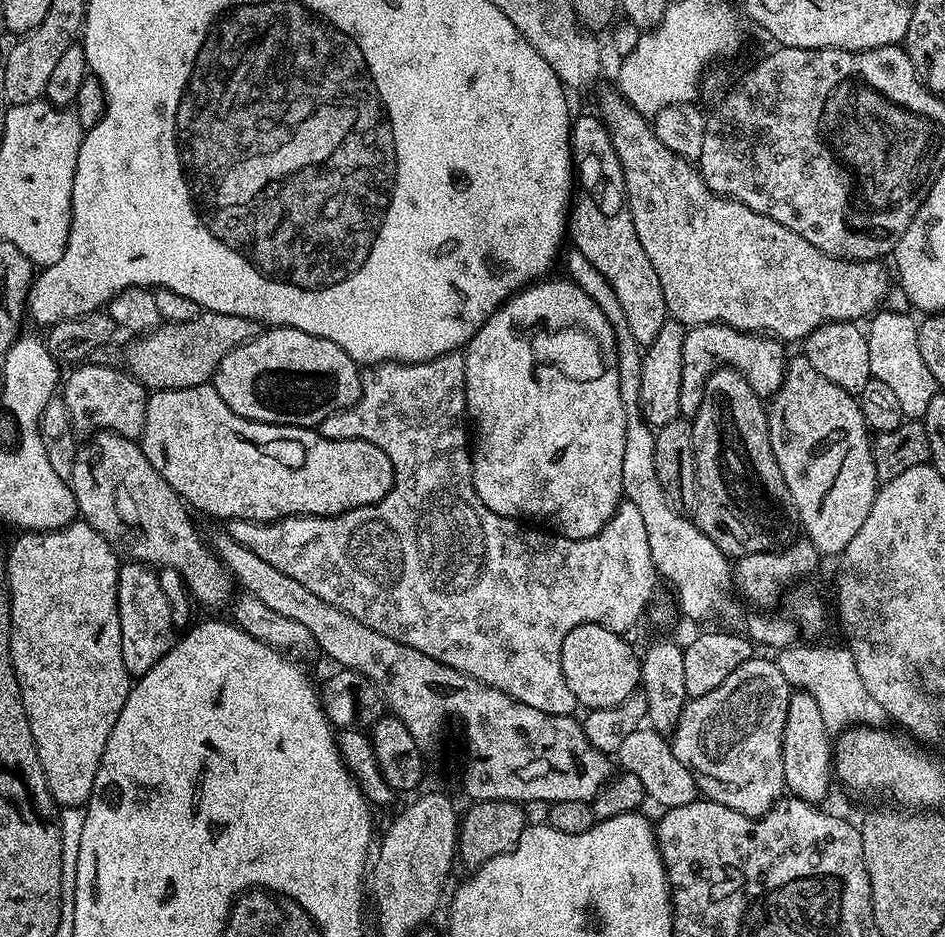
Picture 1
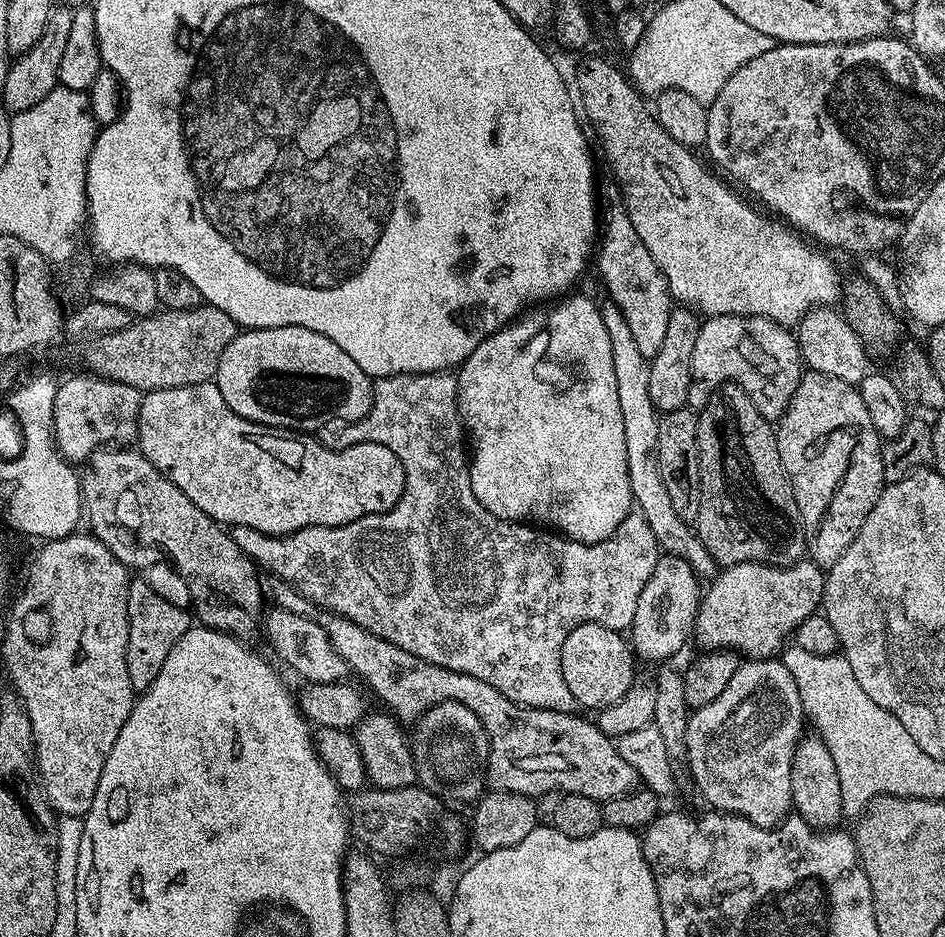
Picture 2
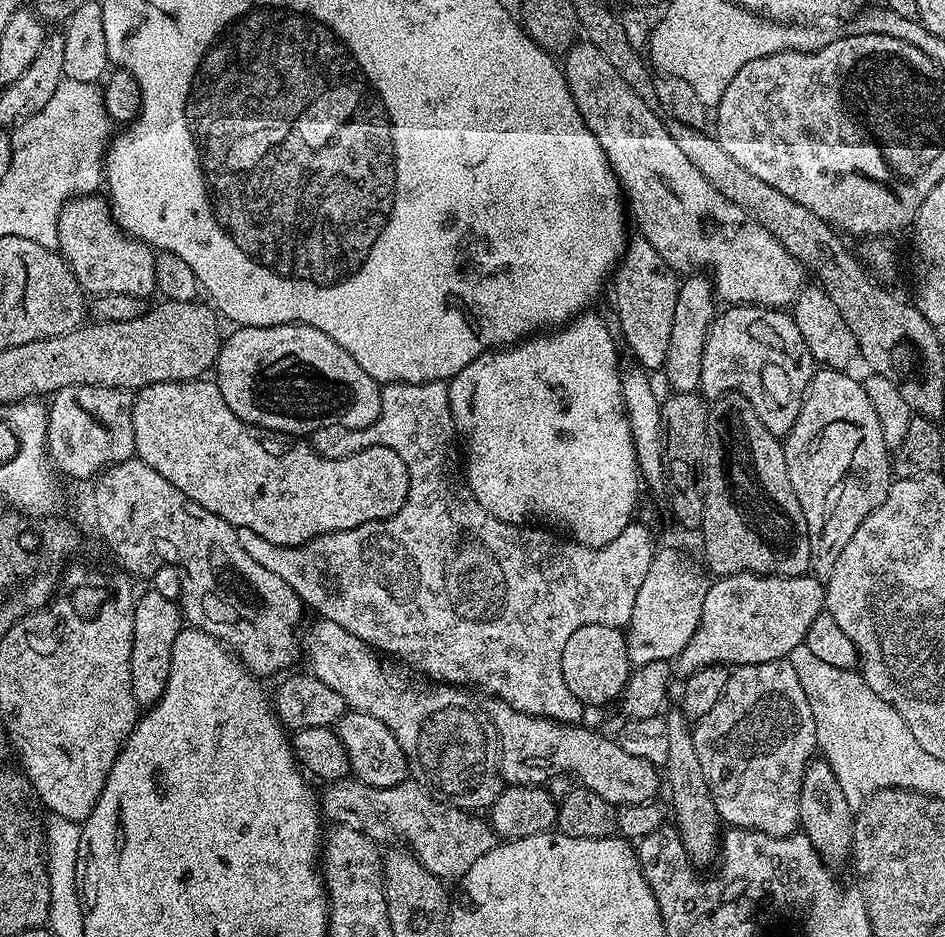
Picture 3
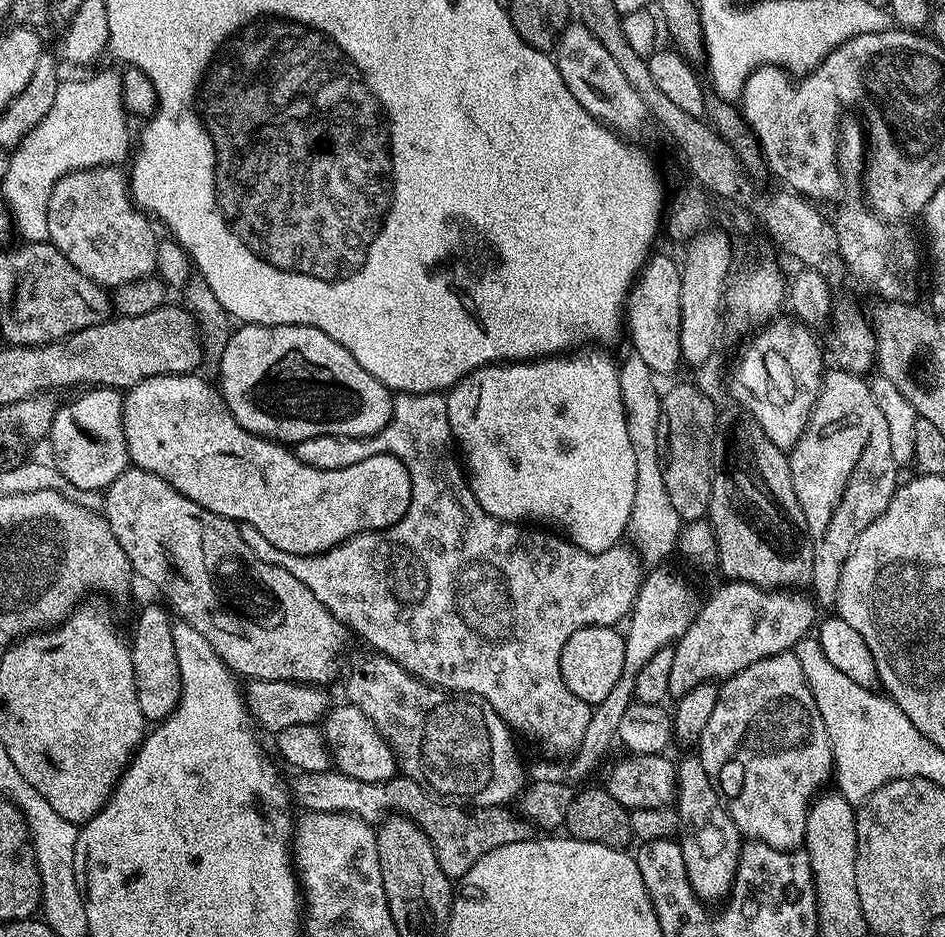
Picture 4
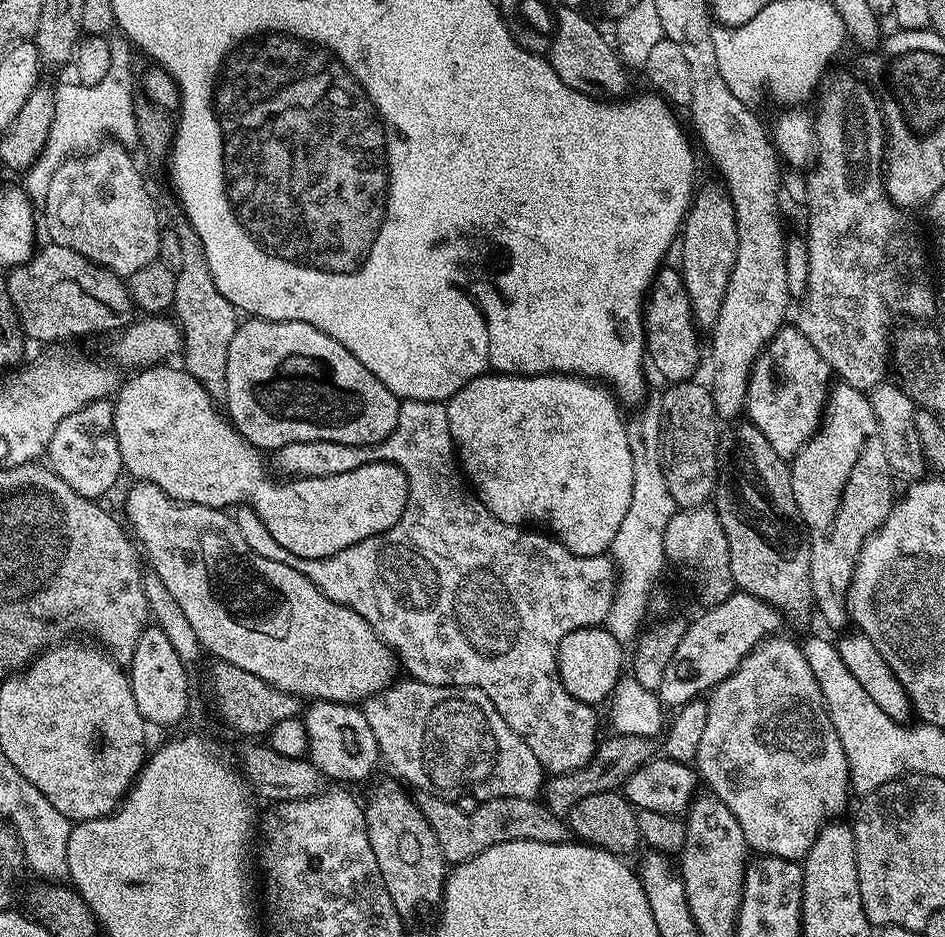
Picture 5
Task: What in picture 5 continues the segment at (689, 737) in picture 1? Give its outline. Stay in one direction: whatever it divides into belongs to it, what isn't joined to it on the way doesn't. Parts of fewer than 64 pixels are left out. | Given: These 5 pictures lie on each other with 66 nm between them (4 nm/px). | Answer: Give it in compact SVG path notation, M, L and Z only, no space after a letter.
M766 638L740 663L738 670L730 674L721 684L716 685L707 697L708 713L706 714L706 731L702 734L702 743L698 746L698 754L694 767L699 779L709 784L711 795L716 796L738 818L738 826L742 826L742 834L746 838L749 849L762 856L777 856L787 860L803 861L808 851L818 838L825 824L835 821L848 808L848 796L852 779L846 762L846 750L842 750L842 742L838 742L838 730L834 730L834 722L830 722L828 707L824 704L822 690L818 686L818 678L814 678L814 670L810 670L810 662L806 662L806 654L799 643L781 638Z

